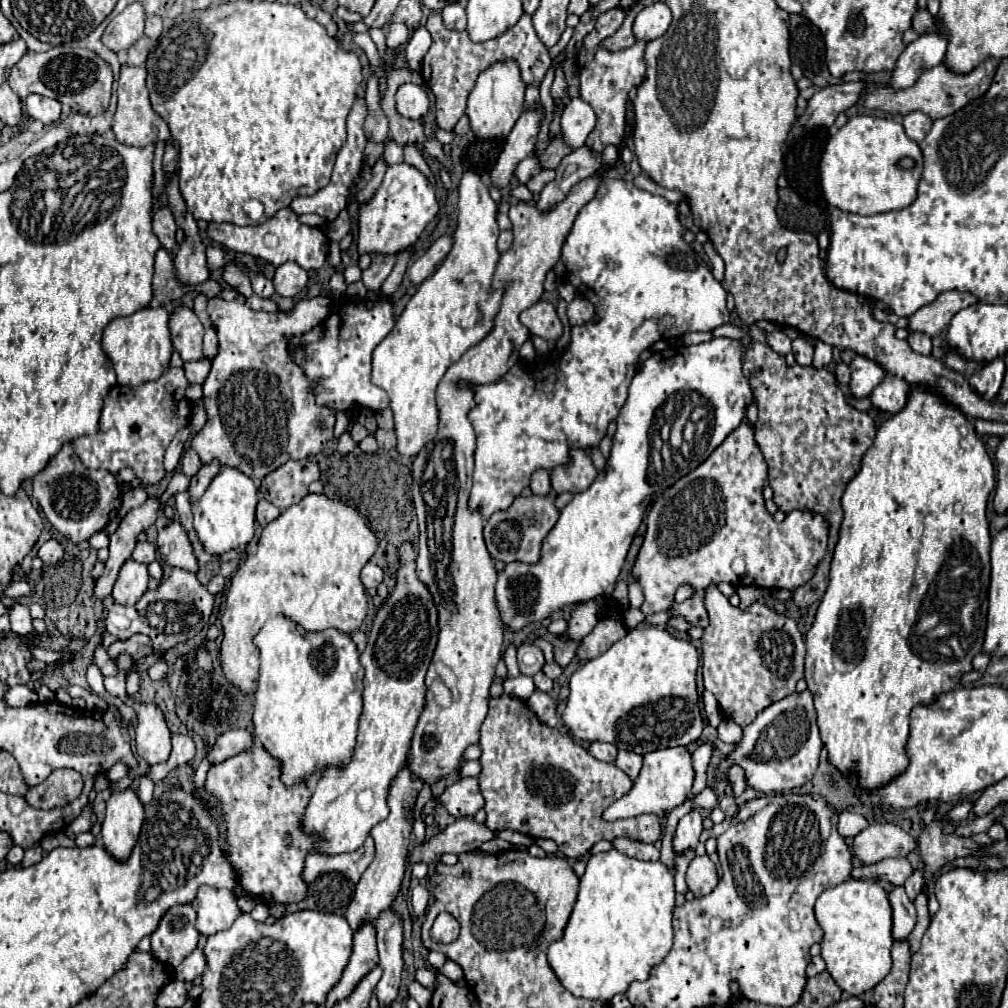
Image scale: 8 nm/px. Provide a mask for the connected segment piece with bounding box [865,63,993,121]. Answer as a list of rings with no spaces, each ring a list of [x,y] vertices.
[[[981,63],[979,67],[975,67],[967,75],[957,75],[957,73],[951,73],[945,65],[937,65],[933,69],[927,69],[915,81],[915,85],[911,85],[907,89],[895,91],[893,87],[887,87],[887,85],[883,89],[871,89],[865,95],[865,107],[867,109],[883,109],[883,111],[897,113],[897,115],[907,115],[911,111],[923,111],[923,113],[927,113],[935,121],[935,119],[953,115],[955,111],[959,111],[961,107],[965,107],[975,95],[981,97],[989,89],[991,81],[993,79],[987,75],[985,63]]]

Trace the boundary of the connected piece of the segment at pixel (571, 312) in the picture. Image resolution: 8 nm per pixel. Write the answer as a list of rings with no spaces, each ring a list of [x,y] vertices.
[[[575,297],[569,305],[567,305],[567,317],[571,325],[583,325],[587,321],[591,321],[593,317],[593,305],[583,299],[583,297]]]

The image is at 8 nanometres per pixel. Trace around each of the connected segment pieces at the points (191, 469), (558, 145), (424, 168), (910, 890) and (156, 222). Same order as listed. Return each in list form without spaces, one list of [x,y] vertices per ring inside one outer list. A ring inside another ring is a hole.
[[[187,447],[185,453],[183,453],[183,459],[181,459],[181,471],[183,471],[187,477],[193,477],[199,469],[201,469],[201,459],[199,459],[199,455],[197,455],[191,447]]]
[[[553,137],[547,145],[547,149],[543,153],[537,153],[539,155],[539,163],[543,169],[557,169],[561,159],[569,153],[571,149],[565,147],[565,141],[563,137]]]
[[[407,145],[407,147],[405,147],[405,163],[413,165],[415,169],[419,169],[425,177],[429,177],[429,179],[431,179],[431,183],[435,183],[435,177],[433,177],[433,173],[431,173],[429,165],[425,163],[423,155],[421,155],[415,147],[411,147],[411,145]]]
[[[915,869],[915,871],[907,877],[907,881],[905,881],[905,891],[907,891],[909,899],[915,901],[915,897],[919,895],[921,889],[923,889],[923,871],[921,871],[921,869]]]
[[[167,207],[151,209],[151,221],[153,221],[153,233],[161,241],[163,249],[167,249],[171,253],[177,253],[177,247],[179,247],[179,243],[175,241],[177,225],[175,225],[175,219],[173,219],[171,211]]]

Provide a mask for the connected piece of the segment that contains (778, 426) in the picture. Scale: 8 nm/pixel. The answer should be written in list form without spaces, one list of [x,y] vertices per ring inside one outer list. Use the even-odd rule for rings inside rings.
[[[751,343],[747,347],[743,371],[751,379],[759,409],[755,441],[769,465],[769,485],[775,493],[775,503],[783,513],[793,509],[811,509],[829,521],[829,547],[825,559],[819,563],[815,577],[793,591],[793,601],[799,607],[807,607],[819,601],[827,589],[829,565],[843,521],[841,497],[847,483],[859,473],[863,455],[873,445],[875,423],[869,413],[857,411],[843,401],[845,395],[837,387],[833,373],[801,365],[789,367],[785,357],[765,343]],[[755,361],[759,363],[757,371]]]

